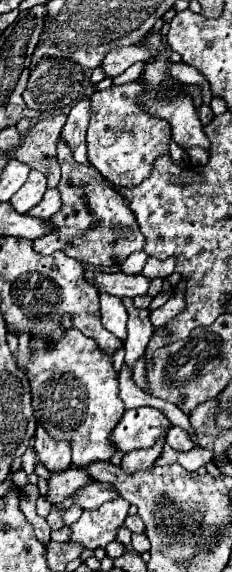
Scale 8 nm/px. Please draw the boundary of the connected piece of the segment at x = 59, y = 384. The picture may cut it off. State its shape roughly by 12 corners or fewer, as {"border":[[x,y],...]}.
{"border":[[62,318],[30,338],[36,422],[72,464],[110,460],[126,406],[112,356]]}

